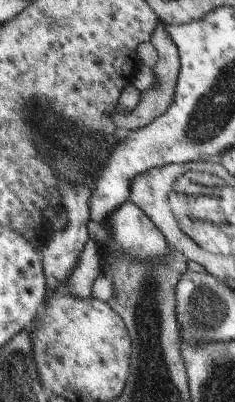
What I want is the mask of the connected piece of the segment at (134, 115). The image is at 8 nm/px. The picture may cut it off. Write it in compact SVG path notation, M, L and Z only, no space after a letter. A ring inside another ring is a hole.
M159 22L159 26L156 27L155 33L150 40L158 54L157 62L150 68L156 83L153 83L150 89L140 92L140 101L129 115L116 114L116 124L120 124L124 129L145 127L153 120L159 119L171 106L172 99L175 98L176 82L180 70L180 53L176 44L173 44L171 37L167 34L165 25L167 24Z

